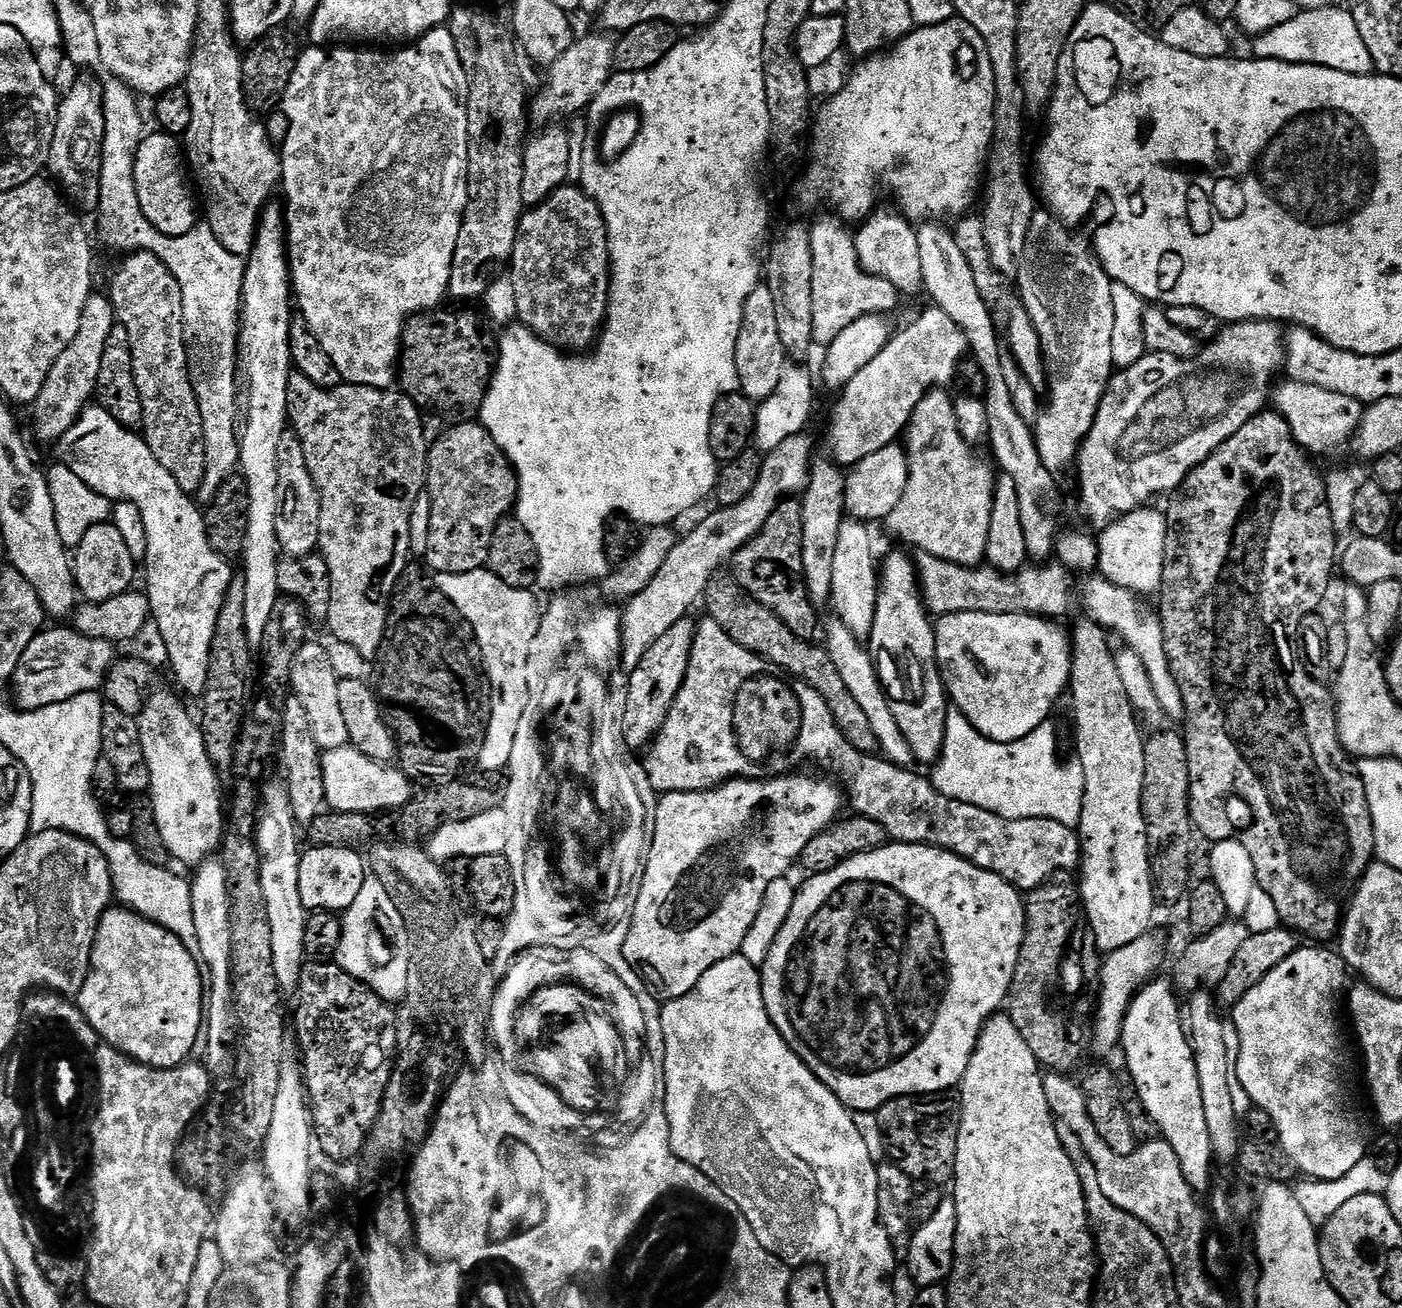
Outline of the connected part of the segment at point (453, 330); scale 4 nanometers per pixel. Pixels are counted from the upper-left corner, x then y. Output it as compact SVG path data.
M472 306L465 308L465 312L422 312L404 323L398 388L422 410L437 408L440 412L457 412L460 418L475 417L492 385L498 355L497 333L483 311L475 312Z

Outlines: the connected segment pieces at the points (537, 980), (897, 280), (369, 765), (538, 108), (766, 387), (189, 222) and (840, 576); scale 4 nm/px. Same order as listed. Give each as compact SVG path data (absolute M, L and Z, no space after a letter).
M591 949L576 951L572 959L556 962L549 961L546 958L537 958L539 956L535 951L528 950L520 954L519 958L514 960L503 973L495 998L492 1000L492 1009L495 1012L510 1012L506 1010L508 1006L515 1011L519 1011L520 1005L542 987L548 987L551 984L563 983L565 980L571 980L574 984L591 992L597 999L611 1002L616 996L612 996L612 988L624 988L612 974L604 970L604 963L592 953Z
M873 211L859 225L860 229L855 229L854 239L860 265L872 276L884 278L894 286L901 294L907 292L920 292L924 286L922 276L922 258L918 255L918 234L913 223L907 216L899 211L892 212Z
M346 747L324 752L320 758L322 782L326 786L324 799L333 813L366 812L380 814L383 808L399 810L414 795L413 781L399 767L385 766L381 761L366 758L357 748Z
M608 34L597 35L573 39L570 50L566 50L566 54L562 54L562 58L558 58L547 69L548 81L544 89L530 100L530 120L533 125L548 126L560 122L563 116L564 120L591 109L594 98L598 98L602 86L606 86L614 74L612 63L616 46L613 37Z
M761 282L750 294L750 298L746 298L742 314L742 330L738 334L736 347L739 391L753 402L770 398L770 394L778 390L778 382L782 382L782 374L786 370L784 359L786 353L782 346L782 338L778 335L778 310L774 306L774 296L768 285Z
M153 132L153 136L152 133L145 135L136 151L134 182L138 190L138 202L142 206L142 214L158 231L167 236L181 236L194 230L198 223L198 196L190 183L181 141L167 132Z
M845 519L838 530L838 546L834 549L834 586L832 587L831 607L836 607L835 617L840 619L861 642L872 635L874 610L880 593L878 575L878 556L872 553L872 536L868 533L867 523Z

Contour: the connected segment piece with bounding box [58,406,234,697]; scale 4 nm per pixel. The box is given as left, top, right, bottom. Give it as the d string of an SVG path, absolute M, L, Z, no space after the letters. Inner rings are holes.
M88 406L84 408L78 419L70 426L70 430L66 430L64 437L58 441L58 449L59 448L59 463L65 464L71 472L78 474L78 478L82 478L82 482L86 482L86 486L90 486L90 490L102 494L106 499L113 502L117 500L129 500L130 502L134 502L134 506L138 506L138 510L142 510L142 522L146 522L146 554L142 561L142 580L144 576L145 582L148 583L146 595L148 604L152 607L151 619L154 621L154 628L156 624L157 630L160 631L160 640L164 643L164 652L168 655L168 664L172 667L172 672L176 675L177 682L180 683L190 695L199 697L201 693L203 693L204 687L206 686L206 678L208 677L210 642L214 642L214 626L218 626L218 610L222 610L224 595L228 593L228 587L234 575L234 569L228 565L231 563L229 563L225 557L218 555L206 538L203 511L198 507L197 501L193 499L189 493L182 491L178 486L178 482L174 482L174 478L170 478L170 473L166 471L166 466L162 466L158 462L158 458L154 458L154 454L150 450L148 443L144 441L143 435L123 428L105 408L99 406Z

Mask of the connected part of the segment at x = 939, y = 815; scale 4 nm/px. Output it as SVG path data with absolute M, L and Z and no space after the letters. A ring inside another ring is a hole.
M704 618L697 623L686 678L662 730L647 751L648 760L643 761L650 786L657 794L706 792L730 780L786 776L795 773L799 764L817 760L825 768L823 771L833 772L828 774L846 789L851 811L881 824L895 843L945 848L980 868L991 868L994 874L1019 888L1021 893L1035 892L1037 888L1045 887L1056 871L1068 872L1072 867L1073 871L1081 863L1080 838L1075 827L1050 818L1011 820L990 814L990 810L942 794L927 775L915 776L908 772L912 770L887 758L859 752L844 739L822 694L805 680L800 680L800 686L794 688L798 698L792 698L792 702L786 704L776 702L770 706L770 712L764 710L764 724L758 724L764 732L758 734L758 742L748 740L748 746L744 748L746 756L738 756L736 752L736 760L730 760L730 746L724 746L724 712L730 708L728 702L730 698L734 700L740 680L760 670L763 660L758 654L738 646L718 622ZM718 726L722 728L720 734ZM714 738L718 738L718 742Z

